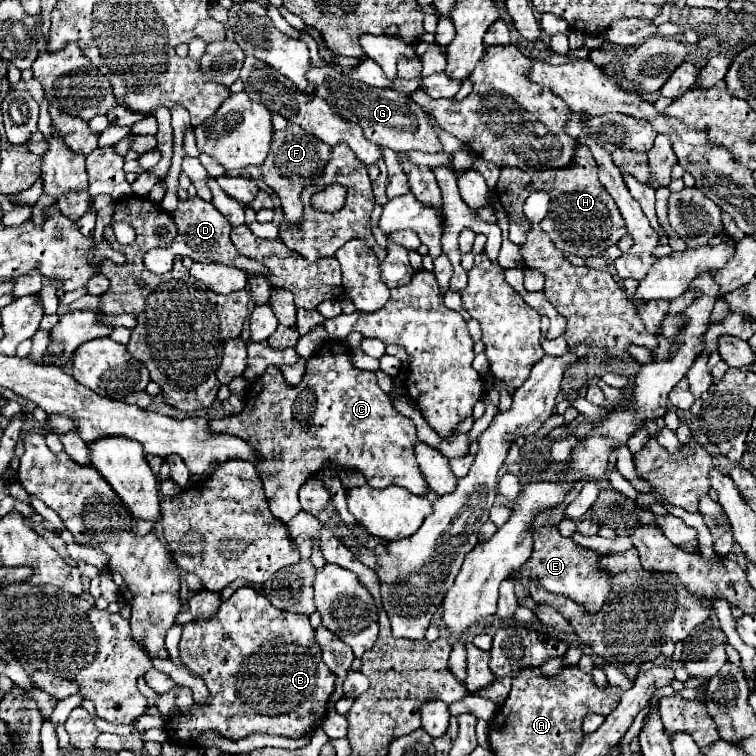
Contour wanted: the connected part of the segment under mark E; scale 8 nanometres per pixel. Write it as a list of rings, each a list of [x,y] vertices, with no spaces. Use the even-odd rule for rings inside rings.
[[[534,527],[532,529],[532,539],[534,539],[534,551],[530,561],[524,563],[524,569],[518,569],[516,573],[510,573],[510,581],[522,587],[528,587],[530,583],[542,585],[546,591],[554,595],[568,597],[576,601],[584,613],[594,615],[602,609],[610,585],[612,585],[612,575],[600,565],[602,557],[598,551],[586,549],[582,545],[576,545],[572,539],[562,537],[556,527]]]

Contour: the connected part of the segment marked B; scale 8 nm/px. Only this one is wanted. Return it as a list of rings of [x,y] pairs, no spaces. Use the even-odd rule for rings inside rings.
[[[254,587],[236,589],[234,595],[220,605],[216,617],[186,623],[180,639],[180,657],[190,671],[196,671],[206,681],[210,699],[204,709],[194,705],[186,713],[172,715],[166,723],[168,739],[178,737],[180,743],[194,745],[194,739],[202,731],[218,731],[228,739],[244,739],[256,731],[300,739],[312,729],[318,729],[328,711],[336,675],[324,665],[318,645],[310,645],[310,635],[314,635],[314,629],[306,615],[276,609],[262,593],[254,591]]]

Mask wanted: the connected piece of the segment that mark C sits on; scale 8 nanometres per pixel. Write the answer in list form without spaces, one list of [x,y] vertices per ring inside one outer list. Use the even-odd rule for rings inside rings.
[[[326,341],[324,347],[308,359],[308,375],[302,377],[300,385],[288,385],[284,381],[284,375],[278,367],[270,365],[264,375],[252,383],[246,391],[246,405],[240,415],[222,417],[222,419],[210,419],[210,425],[218,433],[230,433],[236,435],[258,451],[262,463],[260,471],[264,473],[264,491],[268,495],[268,505],[276,519],[282,523],[288,523],[294,515],[302,509],[298,492],[302,483],[318,471],[324,469],[326,463],[336,463],[346,469],[356,469],[366,477],[366,483],[374,489],[382,489],[388,485],[400,485],[412,491],[414,495],[424,495],[430,491],[430,485],[426,483],[426,477],[420,471],[420,465],[416,461],[414,443],[416,443],[416,429],[408,417],[400,415],[396,407],[390,403],[390,397],[378,387],[376,375],[370,371],[356,369],[346,355],[348,349],[342,347],[338,341]]]

